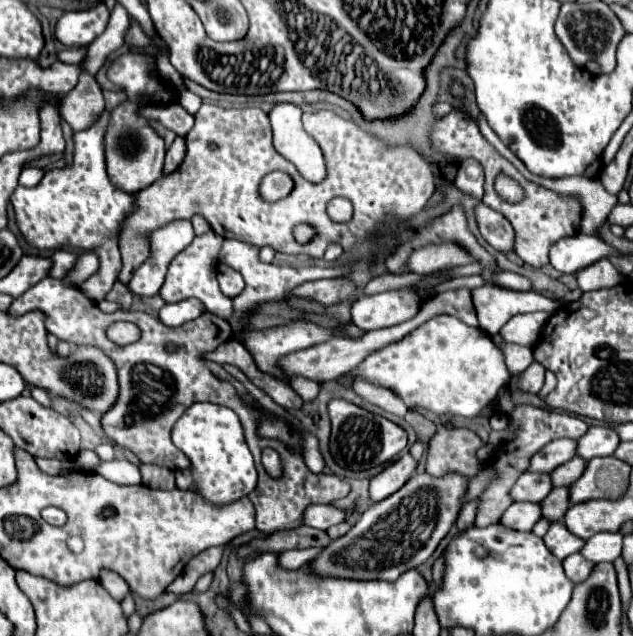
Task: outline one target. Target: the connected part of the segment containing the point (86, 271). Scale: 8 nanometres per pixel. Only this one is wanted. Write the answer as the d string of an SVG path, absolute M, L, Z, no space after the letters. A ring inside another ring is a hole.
M87 251L87 253L81 253L79 255L79 261L77 261L77 269L73 269L73 273L69 273L69 277L65 277L65 285L73 285L73 287L79 287L85 279L89 279L95 271L99 269L99 259L95 253Z

